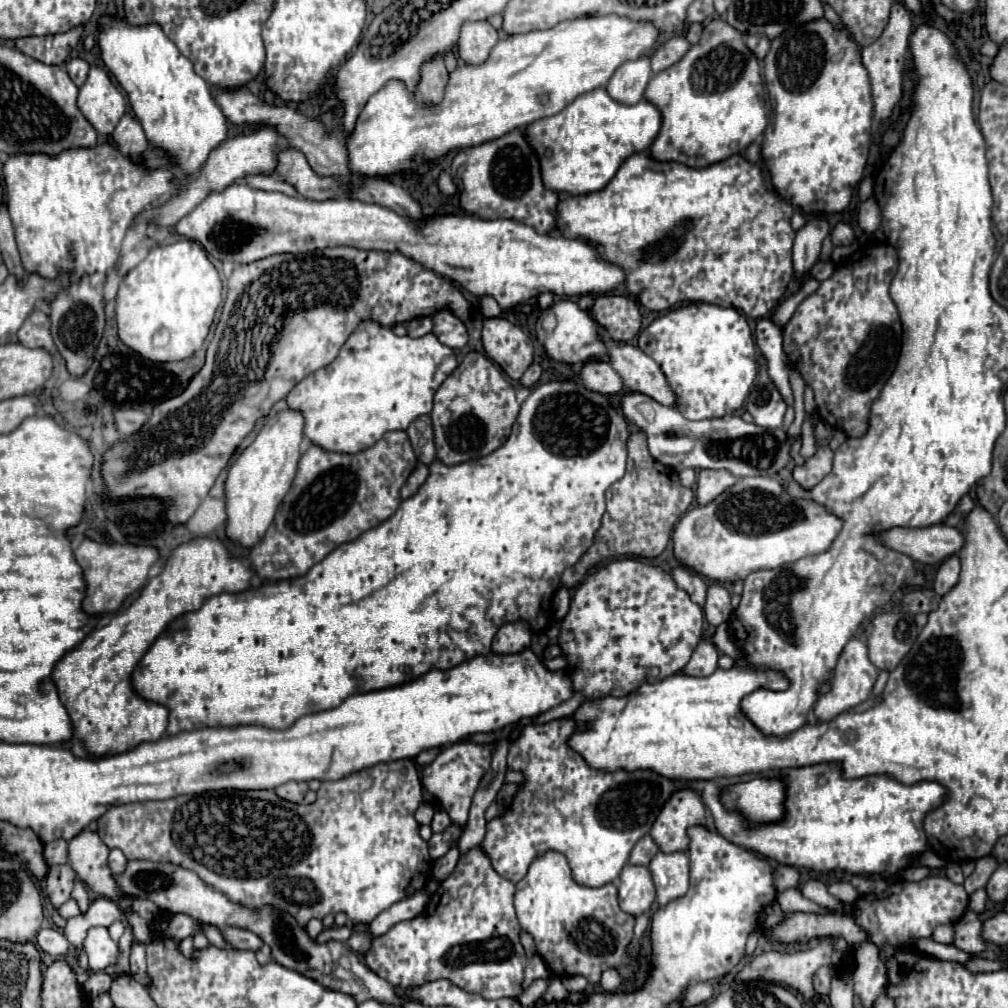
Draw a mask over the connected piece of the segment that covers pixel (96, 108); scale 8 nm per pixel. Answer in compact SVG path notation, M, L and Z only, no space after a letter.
M91 67L85 85L79 89L79 101L77 103L79 103L79 109L85 115L85 119L97 129L99 135L111 135L115 125L119 123L119 119L125 113L125 99L123 99L123 95L111 83L109 75L101 67Z

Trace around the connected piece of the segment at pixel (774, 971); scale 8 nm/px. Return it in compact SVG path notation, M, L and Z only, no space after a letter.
M827 937L825 941L819 941L817 945L811 945L807 951L795 951L795 953L761 953L757 955L749 965L745 965L735 979L739 981L751 981L751 979L765 979L765 981L775 981L775 983L783 983L789 985L793 989L797 989L799 993L803 993L803 997L813 1003L815 999L815 991L811 985L811 977L813 973L821 967L821 965L829 965L831 961L831 951L833 951L833 937Z

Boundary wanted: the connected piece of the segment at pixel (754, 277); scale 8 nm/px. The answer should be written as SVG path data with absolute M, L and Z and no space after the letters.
M633 153L631 157L625 159L625 163L619 167L617 175L611 179L611 183L595 193L587 193L587 195L579 195L579 197L567 197L561 199L559 203L559 231L565 233L569 239L581 239L585 243L595 243L595 247L599 247L599 251L603 251L603 255L607 255L607 259L615 259L615 263L623 263L623 267L627 267L627 291L629 295L633 295L641 307L649 309L649 311L667 311L675 305L681 305L685 301L703 301L703 303L715 303L721 307L735 307L739 313L753 317L753 319L763 319L769 317L775 307L781 303L785 289L789 285L789 281L793 279L793 259L791 259L791 247L793 247L793 239L795 239L795 231L791 227L791 215L793 215L795 207L781 199L777 193L773 193L771 189L767 189L765 179L763 179L763 171L759 167L759 163L749 163L743 155L731 155L719 163L701 167L701 169L693 169L675 161L655 161L649 153Z

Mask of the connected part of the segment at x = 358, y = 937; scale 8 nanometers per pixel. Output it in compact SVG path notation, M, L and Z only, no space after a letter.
M353 923L351 925L351 937L347 939L347 945L351 947L351 951L359 953L359 955L365 955L369 949L371 949L371 943L373 943L373 935L369 933L369 927L365 923Z

